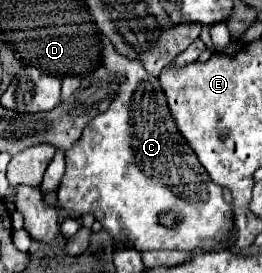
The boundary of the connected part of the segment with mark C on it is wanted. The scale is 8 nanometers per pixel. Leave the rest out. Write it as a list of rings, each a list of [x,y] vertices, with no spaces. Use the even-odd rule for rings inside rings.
[[[102,37],[102,63],[110,73],[120,77],[120,89],[112,105],[96,115],[84,129],[80,141],[66,151],[66,171],[58,189],[60,207],[74,217],[94,213],[108,229],[112,241],[128,243],[142,253],[160,249],[228,249],[230,243],[236,241],[236,225],[232,223],[234,209],[224,201],[222,187],[212,183],[206,169],[176,129],[158,79],[146,73],[142,61],[120,55],[106,37]]]

